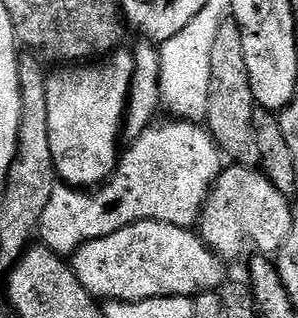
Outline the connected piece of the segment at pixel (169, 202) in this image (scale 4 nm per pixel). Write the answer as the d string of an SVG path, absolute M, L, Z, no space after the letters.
M158 122L148 127L137 139L132 140L128 144L129 152L126 155L124 152L120 156L117 170L96 190L78 189L68 185L54 187L51 198L47 201L47 209L43 209L39 228L40 242L57 255L72 257L87 241L107 237L127 225L142 223L145 219L176 227L192 228L201 216L205 198L213 188L213 182L223 170L223 156L212 135L201 123L169 122L173 123Z

